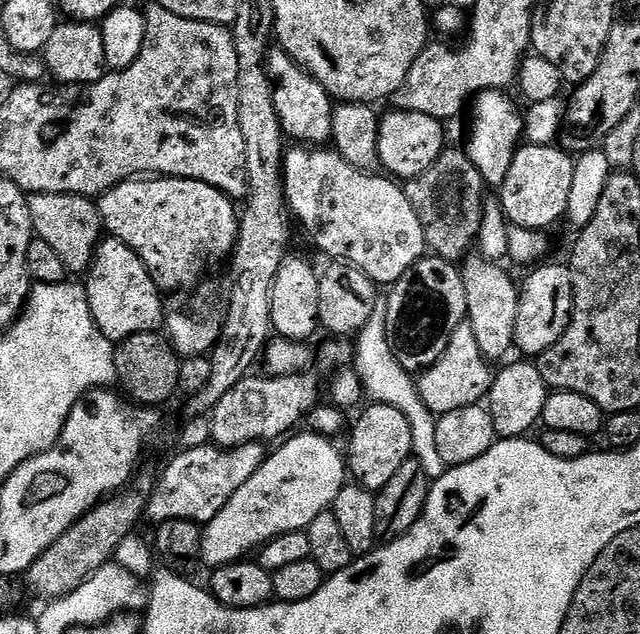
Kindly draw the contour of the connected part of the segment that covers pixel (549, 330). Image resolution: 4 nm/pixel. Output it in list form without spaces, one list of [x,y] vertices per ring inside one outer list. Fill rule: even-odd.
[[[541,263],[533,267],[524,284],[519,285],[520,301],[518,302],[518,322],[514,326],[514,348],[518,353],[525,352],[525,357],[538,358],[562,334],[566,334],[566,326],[572,320],[572,279],[567,263]]]

